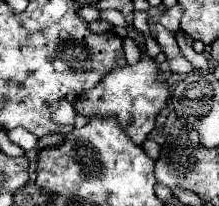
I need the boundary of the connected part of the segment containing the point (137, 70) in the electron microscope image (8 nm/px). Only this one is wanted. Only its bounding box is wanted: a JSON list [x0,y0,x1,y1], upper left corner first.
[75,51,171,145]

